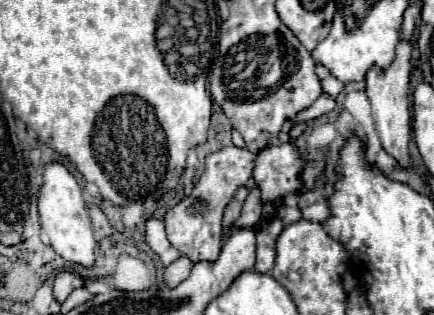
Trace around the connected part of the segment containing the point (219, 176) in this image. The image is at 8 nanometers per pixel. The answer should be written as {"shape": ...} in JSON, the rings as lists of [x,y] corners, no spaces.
{"shape":[[[224,147],[206,157],[206,169],[200,181],[194,185],[192,193],[168,209],[164,223],[170,243],[192,261],[216,261],[222,249],[222,215],[236,189],[246,185],[252,177],[256,155],[248,149]]]}

